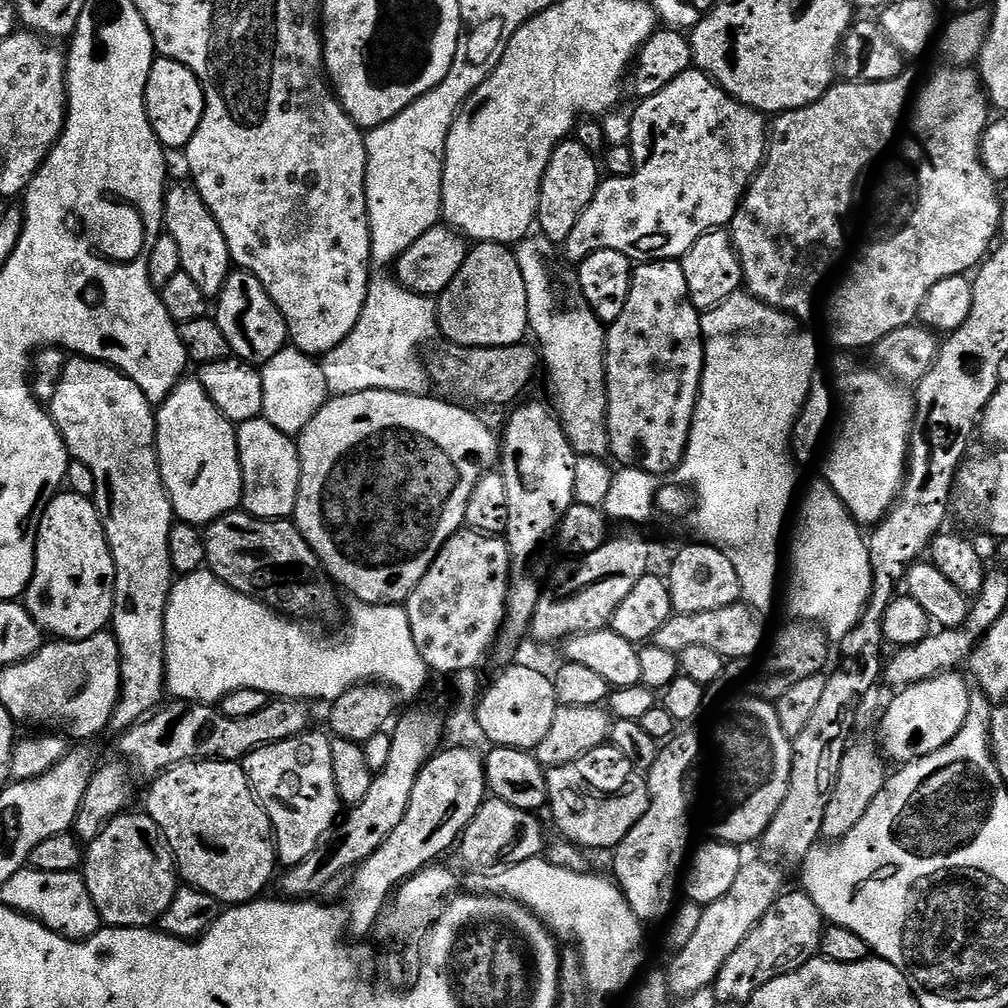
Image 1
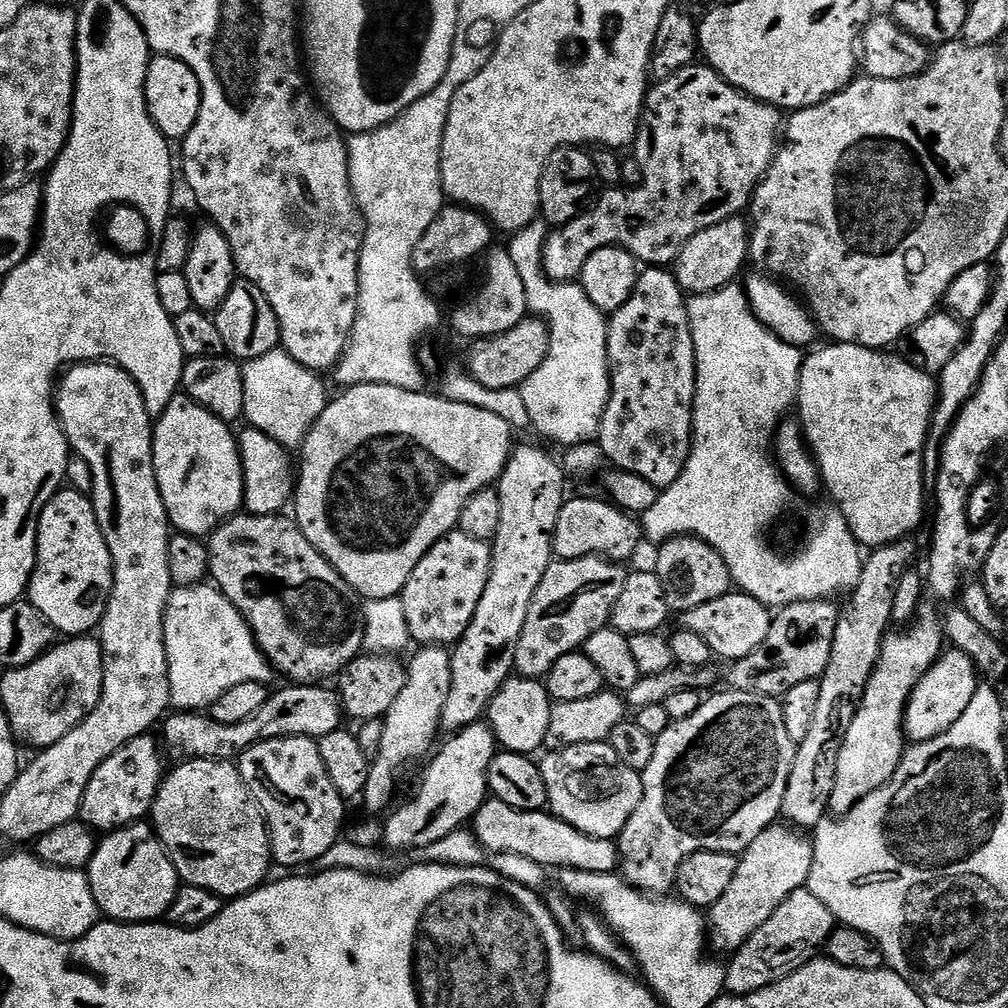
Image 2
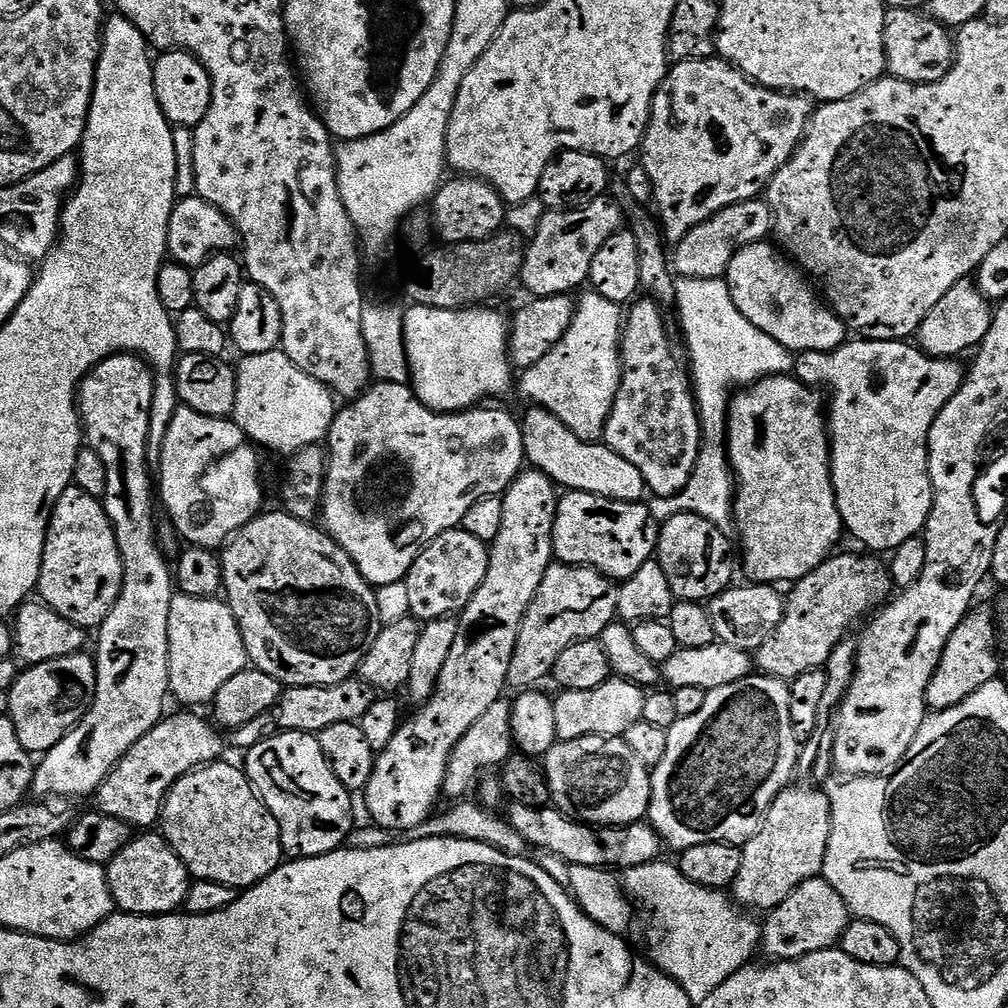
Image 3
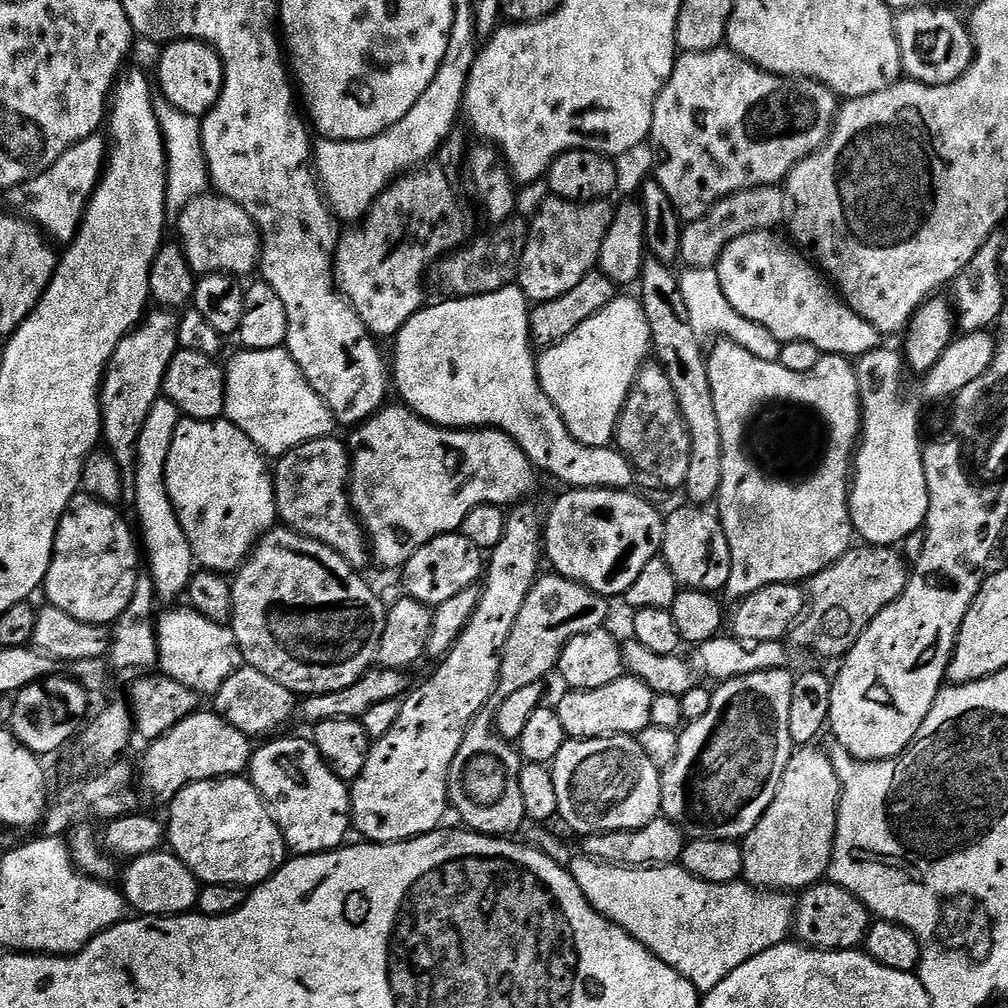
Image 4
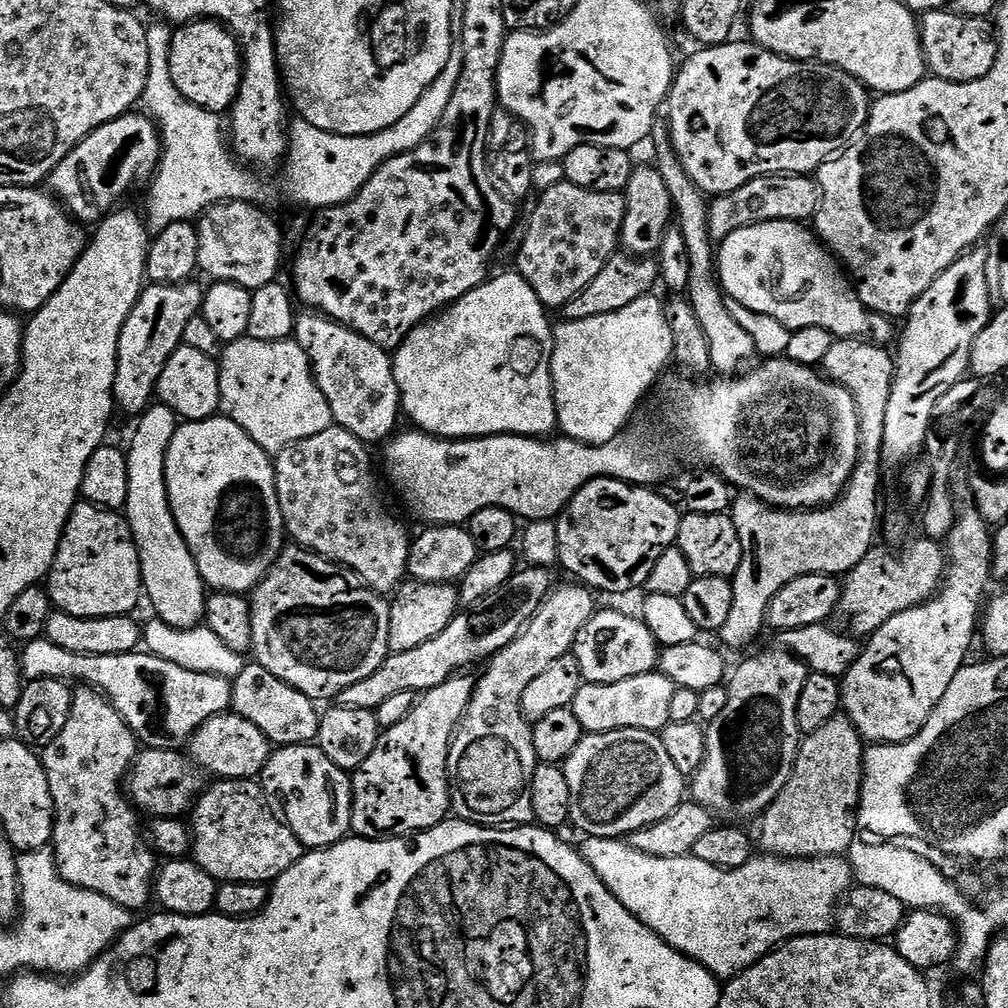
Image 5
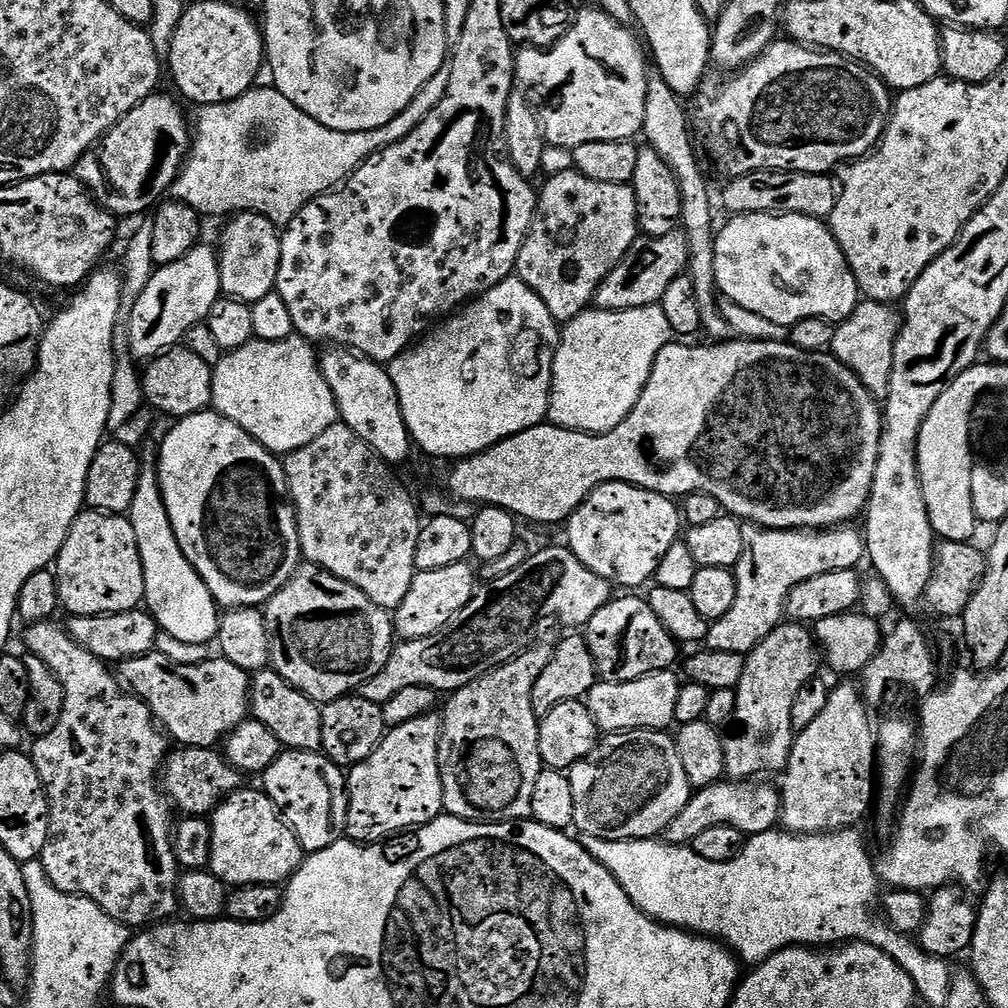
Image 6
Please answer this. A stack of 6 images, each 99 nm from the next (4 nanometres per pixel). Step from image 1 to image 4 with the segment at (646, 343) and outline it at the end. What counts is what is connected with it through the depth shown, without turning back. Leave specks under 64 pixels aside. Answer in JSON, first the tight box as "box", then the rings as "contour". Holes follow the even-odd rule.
{"box":[614,363,692,489],"contour":[[[645,363],[636,375],[636,382],[616,423],[614,444],[637,473],[645,472],[668,488],[683,489],[686,474],[690,470],[692,435],[688,432],[678,398],[674,394],[674,386],[670,386],[670,378],[663,364]]]}

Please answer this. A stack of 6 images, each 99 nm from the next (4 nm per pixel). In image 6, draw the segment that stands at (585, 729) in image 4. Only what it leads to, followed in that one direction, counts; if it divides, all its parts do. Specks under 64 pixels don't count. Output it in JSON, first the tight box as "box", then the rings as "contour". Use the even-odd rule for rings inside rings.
{"box":[586,671,682,733],"contour":[[[675,671],[651,672],[634,682],[598,682],[587,694],[586,703],[590,714],[594,718],[597,729],[601,733],[632,732],[635,728],[655,728],[668,730],[673,727],[676,715],[674,706],[678,706],[678,690],[682,683],[681,677],[675,676]]]}

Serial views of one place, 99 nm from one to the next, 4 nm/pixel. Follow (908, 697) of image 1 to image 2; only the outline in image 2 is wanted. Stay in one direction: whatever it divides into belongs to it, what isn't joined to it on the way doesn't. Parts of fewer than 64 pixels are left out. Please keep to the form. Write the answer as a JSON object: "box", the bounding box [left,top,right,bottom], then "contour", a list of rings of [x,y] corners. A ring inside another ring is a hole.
{"box":[904,650,978,742],"contour":[[[957,650],[945,651],[910,694],[908,708],[904,712],[907,739],[912,742],[929,740],[950,730],[950,726],[954,726],[954,722],[962,718],[966,706],[970,706],[970,698],[974,698],[978,687],[976,679],[976,666],[969,656]]]}

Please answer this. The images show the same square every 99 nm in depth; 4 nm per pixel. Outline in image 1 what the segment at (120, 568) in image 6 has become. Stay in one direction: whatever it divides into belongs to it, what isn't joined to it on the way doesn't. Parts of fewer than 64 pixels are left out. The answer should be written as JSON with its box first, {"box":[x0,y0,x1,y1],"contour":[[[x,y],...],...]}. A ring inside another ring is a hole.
{"box":[22,490,116,640],"contour":[[[71,490],[57,491],[44,505],[36,530],[36,565],[22,603],[34,622],[49,637],[62,640],[85,640],[105,631],[112,618],[112,592],[116,588],[114,558],[95,503]]]}

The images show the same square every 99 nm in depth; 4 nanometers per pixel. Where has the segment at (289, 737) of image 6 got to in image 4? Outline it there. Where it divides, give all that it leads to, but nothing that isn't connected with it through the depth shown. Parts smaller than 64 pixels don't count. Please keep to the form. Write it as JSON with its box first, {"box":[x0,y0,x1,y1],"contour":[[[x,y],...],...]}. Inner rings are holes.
{"box":[214,666,298,738],"contour":[[[247,666],[237,668],[234,674],[230,674],[230,678],[226,678],[226,682],[222,682],[222,686],[214,693],[214,700],[215,713],[251,738],[268,738],[279,733],[276,731],[286,727],[291,722],[292,715],[295,712],[297,715],[298,712],[296,693],[286,690],[282,682],[274,682],[274,678],[266,678],[262,670]]]}

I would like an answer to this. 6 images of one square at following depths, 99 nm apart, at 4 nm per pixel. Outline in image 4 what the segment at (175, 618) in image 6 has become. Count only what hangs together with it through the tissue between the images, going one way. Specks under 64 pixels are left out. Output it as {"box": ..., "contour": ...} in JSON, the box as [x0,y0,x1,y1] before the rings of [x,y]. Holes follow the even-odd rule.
{"box":[136,398,194,601],"contour":[[[167,398],[157,400],[146,418],[140,442],[136,445],[136,516],[140,519],[141,530],[144,531],[142,548],[146,553],[146,568],[161,601],[172,600],[175,596],[183,597],[188,591],[188,583],[192,581],[194,571],[190,542],[178,522],[166,486],[166,458],[174,442],[174,430],[181,419],[178,406],[174,406]]]}

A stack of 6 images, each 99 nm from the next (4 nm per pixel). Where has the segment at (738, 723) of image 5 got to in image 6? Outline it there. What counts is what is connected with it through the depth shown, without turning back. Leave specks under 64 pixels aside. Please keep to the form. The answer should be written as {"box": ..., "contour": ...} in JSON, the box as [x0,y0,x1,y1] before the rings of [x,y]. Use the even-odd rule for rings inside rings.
{"box":[722,622,822,781],"contour":[[[781,622],[775,630],[766,634],[766,638],[762,638],[762,642],[758,642],[756,649],[747,653],[742,678],[735,687],[734,727],[724,736],[722,742],[724,770],[733,781],[755,777],[755,772],[780,774],[787,769],[794,739],[790,709],[794,706],[798,690],[802,690],[802,686],[806,686],[806,682],[810,682],[821,671],[820,664],[822,668],[822,653],[816,643],[813,629],[801,622]]]}

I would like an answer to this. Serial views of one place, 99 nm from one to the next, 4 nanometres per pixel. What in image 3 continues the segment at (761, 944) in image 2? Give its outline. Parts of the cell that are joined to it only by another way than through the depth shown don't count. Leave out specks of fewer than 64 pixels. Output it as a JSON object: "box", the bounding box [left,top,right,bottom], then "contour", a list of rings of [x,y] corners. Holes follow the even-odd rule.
{"box":[762,878,850,962],"contour":[[[823,878],[802,882],[802,886],[793,890],[776,908],[771,909],[767,916],[768,921],[763,921],[762,924],[762,952],[765,952],[768,955],[767,959],[772,962],[797,960],[806,954],[837,947],[850,919],[850,913],[842,894],[838,894],[838,890],[834,890],[834,886],[830,886],[830,882]]]}

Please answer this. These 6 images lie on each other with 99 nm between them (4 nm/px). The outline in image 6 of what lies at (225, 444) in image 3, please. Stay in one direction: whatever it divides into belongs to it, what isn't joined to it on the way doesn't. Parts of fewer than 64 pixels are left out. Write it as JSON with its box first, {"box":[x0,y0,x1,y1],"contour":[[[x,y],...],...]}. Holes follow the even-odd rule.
{"box":[158,410,302,610],"contour":[[[205,410],[189,416],[181,416],[173,424],[176,425],[165,434],[164,441],[160,444],[158,475],[160,489],[166,502],[166,510],[170,514],[170,522],[174,526],[174,534],[178,538],[178,546],[182,546],[182,554],[186,554],[190,566],[194,566],[194,570],[202,578],[202,582],[206,582],[217,605],[231,610],[234,608],[254,608],[267,604],[268,600],[274,598],[274,594],[278,594],[278,590],[282,590],[282,586],[286,586],[286,582],[290,582],[292,575],[302,567],[296,507],[292,505],[292,495],[288,492],[288,483],[281,457],[275,452],[268,452],[251,434],[242,430],[242,426],[230,422],[215,410]]]}

